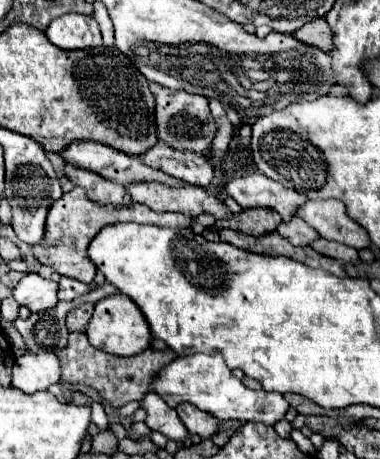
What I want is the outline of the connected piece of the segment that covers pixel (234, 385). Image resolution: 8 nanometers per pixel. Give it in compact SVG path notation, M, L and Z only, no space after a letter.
M219 352L213 354L193 354L185 358L175 358L159 376L153 380L151 390L155 390L171 408L181 402L191 402L199 410L213 414L219 420L239 420L239 422L263 422L275 426L285 418L289 402L283 394L247 390L247 386L233 376Z

